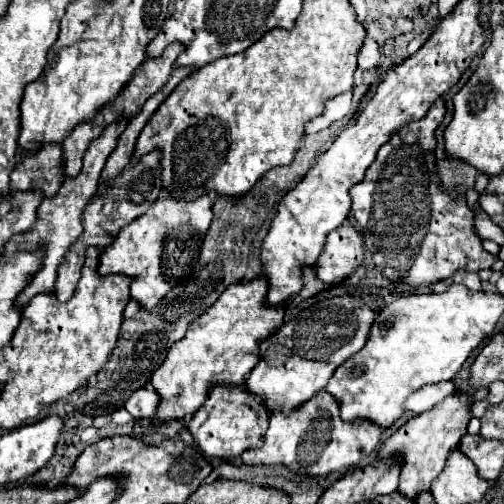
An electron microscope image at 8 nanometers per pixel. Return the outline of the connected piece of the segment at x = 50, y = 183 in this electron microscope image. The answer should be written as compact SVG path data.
M42 146L34 154L22 154L10 176L10 192L42 190L46 198L54 198L62 184L60 160L60 146Z

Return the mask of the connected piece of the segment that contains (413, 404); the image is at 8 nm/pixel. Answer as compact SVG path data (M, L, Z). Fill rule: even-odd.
M452 380L428 384L406 400L406 410L414 410L416 414L426 412L426 410L434 408L438 402L442 402L444 398L448 398L450 394L456 394L456 386Z

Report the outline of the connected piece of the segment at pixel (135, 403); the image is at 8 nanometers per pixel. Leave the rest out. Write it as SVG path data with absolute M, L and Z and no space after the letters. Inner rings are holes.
M144 386L140 390L136 390L124 404L124 408L132 414L132 418L136 420L144 420L144 418L152 418L154 412L156 412L156 406L158 406L158 394L150 388L150 386Z

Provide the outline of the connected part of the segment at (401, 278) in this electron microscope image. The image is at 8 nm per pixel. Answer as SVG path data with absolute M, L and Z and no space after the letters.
M438 100L422 120L398 130L378 150L364 180L350 190L352 212L374 264L394 284L432 286L456 270L480 272L498 260L498 256L482 248L482 240L474 228L474 212L466 206L466 200L454 204L438 186L434 130L444 114L444 102Z

